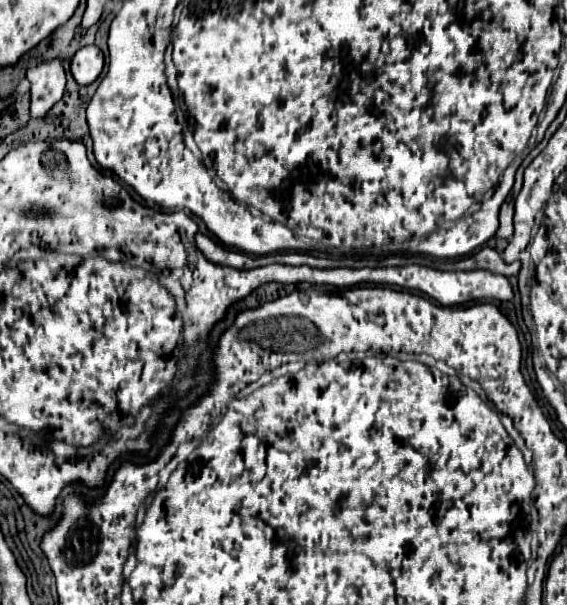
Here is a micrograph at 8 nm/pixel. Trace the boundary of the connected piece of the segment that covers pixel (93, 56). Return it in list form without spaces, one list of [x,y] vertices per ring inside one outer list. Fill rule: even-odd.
[[[97,45],[81,47],[71,59],[71,73],[79,85],[91,85],[103,71],[103,53]]]

